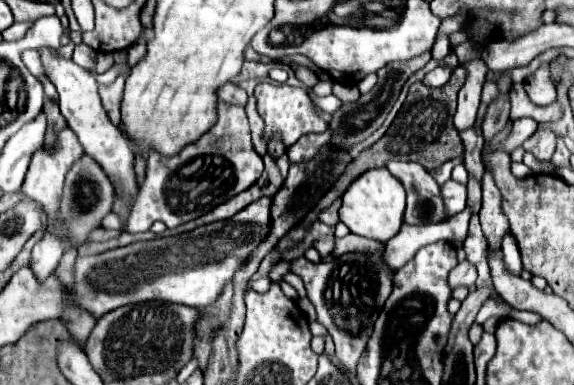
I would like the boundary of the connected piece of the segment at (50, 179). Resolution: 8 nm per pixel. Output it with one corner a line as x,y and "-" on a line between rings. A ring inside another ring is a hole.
66,126
62,128
58,134
56,134
56,142
54,146
46,148
42,146
40,150
34,152
32,160
30,160
30,166
28,166
28,172
26,172
26,180
22,184
22,192
26,198
32,198
32,200
38,200
42,202
46,214
48,214
48,220
52,220
56,214
58,214
58,198
60,198
60,184
64,184
64,176
68,172
68,168
84,154
76,134

